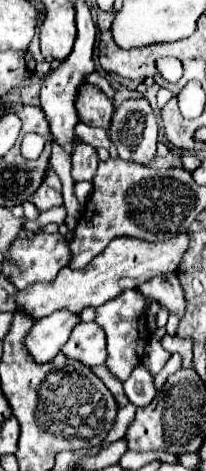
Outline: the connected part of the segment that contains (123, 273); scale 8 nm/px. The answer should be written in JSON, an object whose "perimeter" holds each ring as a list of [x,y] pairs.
{"perimeter":[[[188,232],[176,234],[172,240],[160,240],[160,242],[150,242],[142,238],[128,238],[120,236],[114,238],[102,254],[98,254],[86,268],[82,270],[72,270],[72,268],[62,268],[56,276],[54,282],[34,282],[28,288],[20,290],[16,296],[18,308],[24,312],[32,314],[36,320],[60,310],[68,308],[72,312],[82,312],[84,306],[100,306],[124,292],[126,288],[136,288],[156,276],[166,276],[176,272],[182,256],[188,250]]]}

